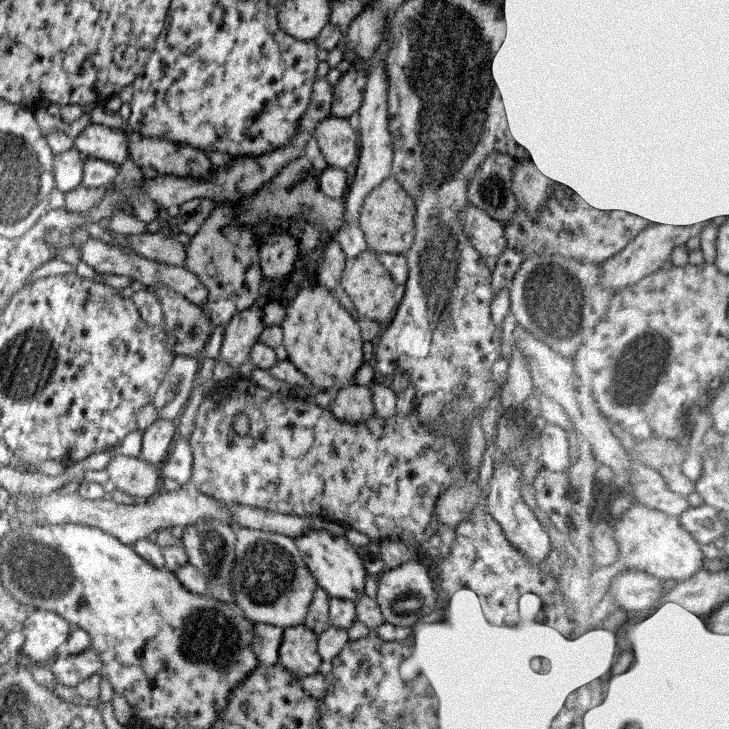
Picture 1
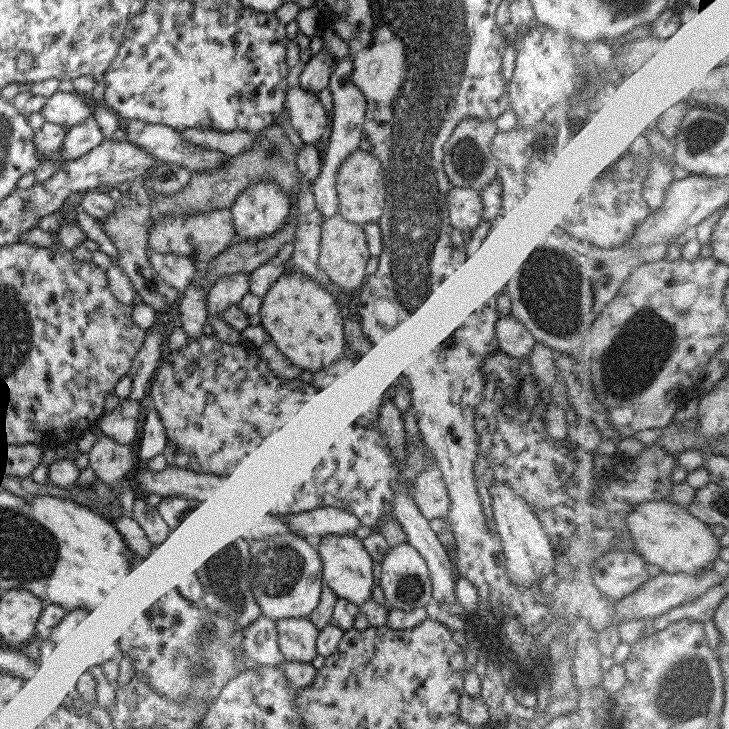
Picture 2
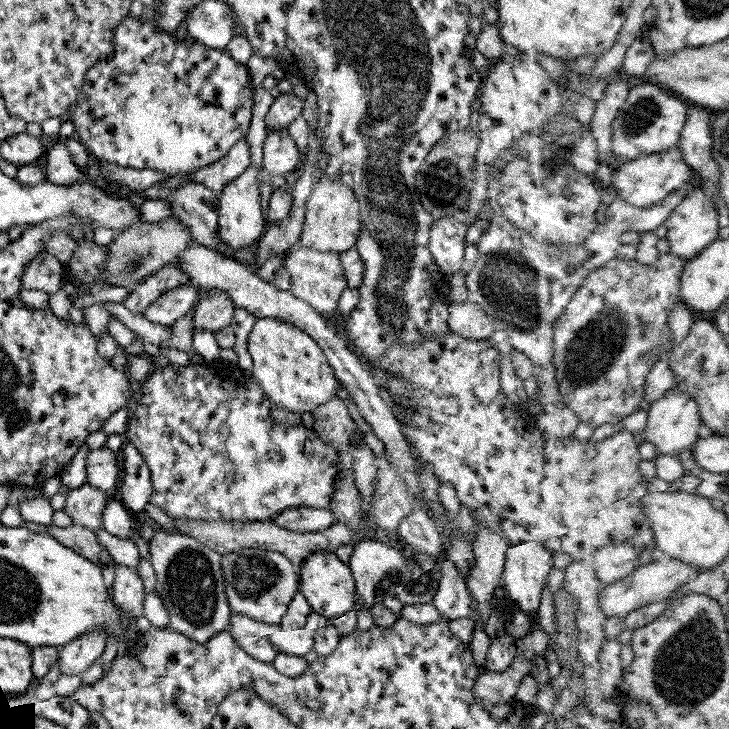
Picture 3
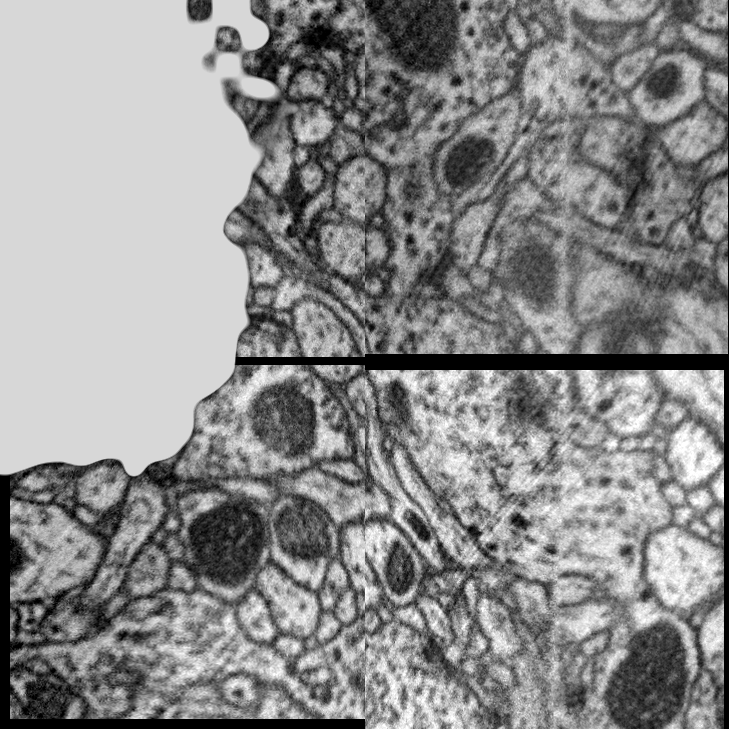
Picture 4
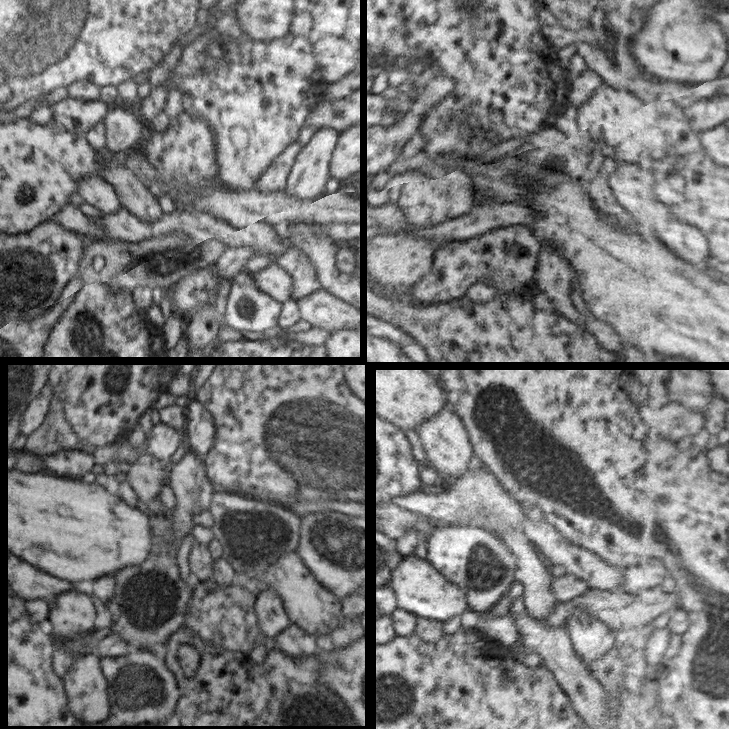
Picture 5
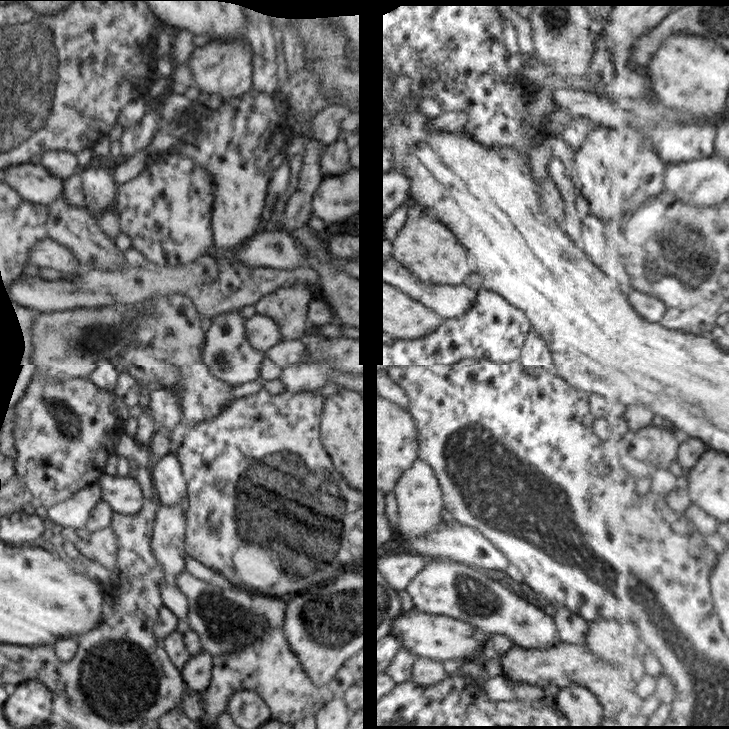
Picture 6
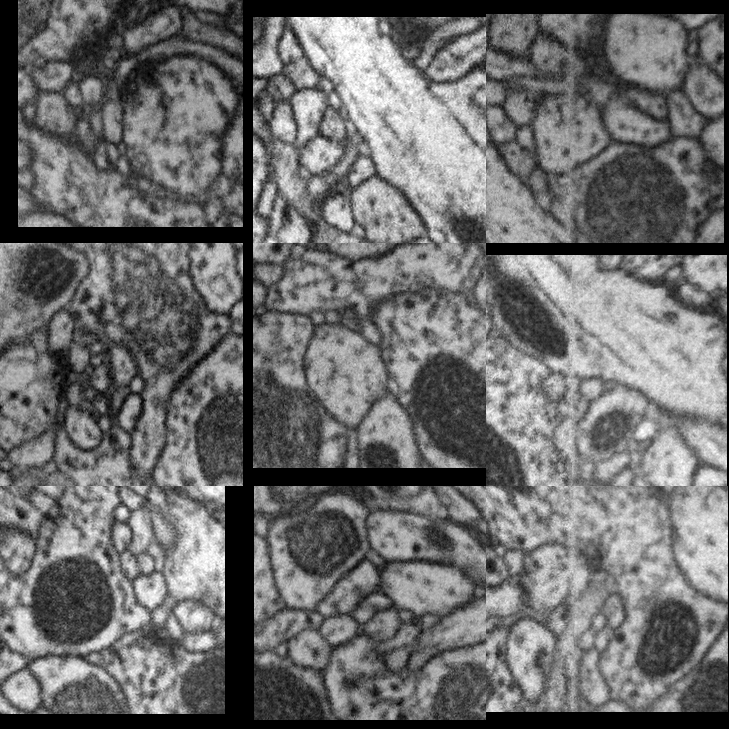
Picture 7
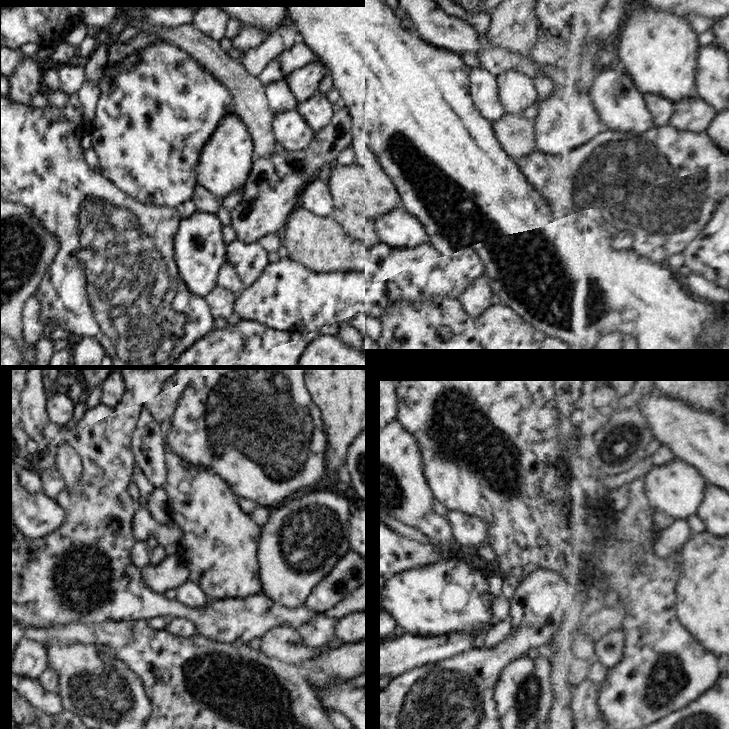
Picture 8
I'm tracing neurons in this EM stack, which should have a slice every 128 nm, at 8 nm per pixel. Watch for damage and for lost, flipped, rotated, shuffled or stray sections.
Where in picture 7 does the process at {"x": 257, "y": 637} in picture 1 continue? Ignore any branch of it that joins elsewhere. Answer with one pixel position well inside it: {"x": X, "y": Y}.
{"x": 195, "y": 617}

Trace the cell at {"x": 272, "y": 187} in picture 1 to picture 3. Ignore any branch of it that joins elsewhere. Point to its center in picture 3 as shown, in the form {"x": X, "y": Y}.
{"x": 143, "y": 249}

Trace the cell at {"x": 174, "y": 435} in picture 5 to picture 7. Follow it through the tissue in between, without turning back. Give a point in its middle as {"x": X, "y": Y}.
{"x": 82, "y": 429}

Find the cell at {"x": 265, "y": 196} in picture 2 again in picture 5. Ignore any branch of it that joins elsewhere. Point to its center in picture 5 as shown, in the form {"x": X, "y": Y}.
{"x": 310, "y": 175}

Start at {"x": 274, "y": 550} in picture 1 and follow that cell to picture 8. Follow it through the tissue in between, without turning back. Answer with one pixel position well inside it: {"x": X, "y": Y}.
{"x": 302, "y": 542}

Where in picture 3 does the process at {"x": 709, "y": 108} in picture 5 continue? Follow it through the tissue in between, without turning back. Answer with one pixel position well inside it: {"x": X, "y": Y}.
{"x": 617, "y": 95}

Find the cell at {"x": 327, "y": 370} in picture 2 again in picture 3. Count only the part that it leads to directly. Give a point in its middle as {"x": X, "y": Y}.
{"x": 332, "y": 422}

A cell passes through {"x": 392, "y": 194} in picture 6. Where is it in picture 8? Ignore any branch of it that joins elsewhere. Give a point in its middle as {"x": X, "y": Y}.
{"x": 291, "y": 129}

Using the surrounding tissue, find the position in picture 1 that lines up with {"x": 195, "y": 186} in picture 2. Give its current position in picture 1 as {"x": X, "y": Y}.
{"x": 220, "y": 214}

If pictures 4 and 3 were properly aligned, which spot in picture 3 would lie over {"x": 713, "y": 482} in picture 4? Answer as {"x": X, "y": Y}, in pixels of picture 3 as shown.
{"x": 686, "y": 457}

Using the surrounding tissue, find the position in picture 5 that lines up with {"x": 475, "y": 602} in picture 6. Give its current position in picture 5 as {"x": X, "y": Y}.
{"x": 492, "y": 568}

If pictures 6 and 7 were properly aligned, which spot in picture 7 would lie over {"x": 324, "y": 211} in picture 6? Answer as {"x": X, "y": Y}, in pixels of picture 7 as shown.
{"x": 318, "y": 168}

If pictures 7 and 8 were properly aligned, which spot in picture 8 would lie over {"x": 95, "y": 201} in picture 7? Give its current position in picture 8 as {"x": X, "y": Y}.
{"x": 64, "y": 193}

